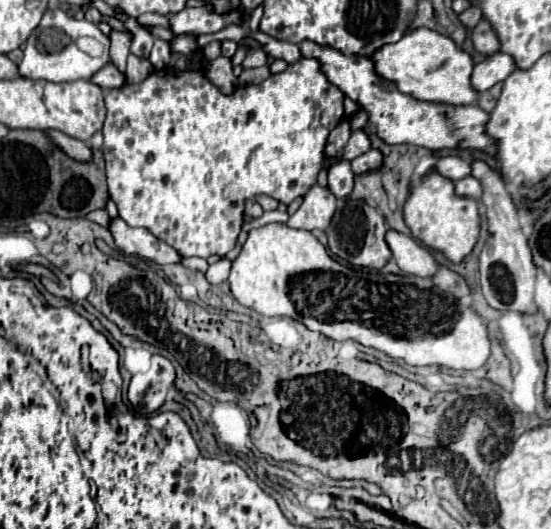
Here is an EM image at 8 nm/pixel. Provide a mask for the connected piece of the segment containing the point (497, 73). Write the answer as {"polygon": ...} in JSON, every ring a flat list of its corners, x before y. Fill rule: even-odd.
{"polygon":[[495,52,475,66,473,76,471,76,471,84,475,90,485,92,493,84,505,82,513,70,515,70,515,58,507,56,505,52]]}

